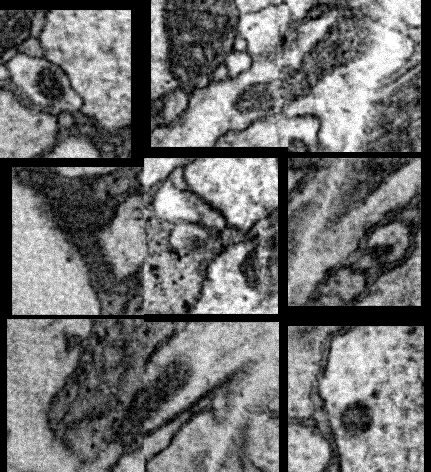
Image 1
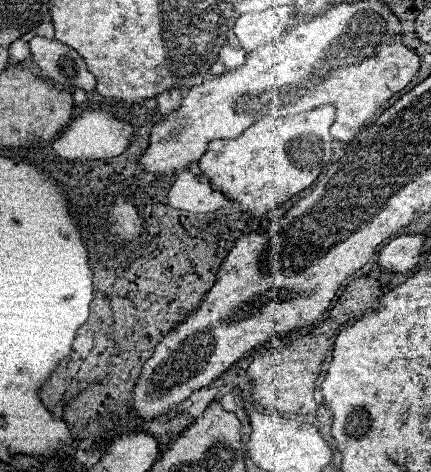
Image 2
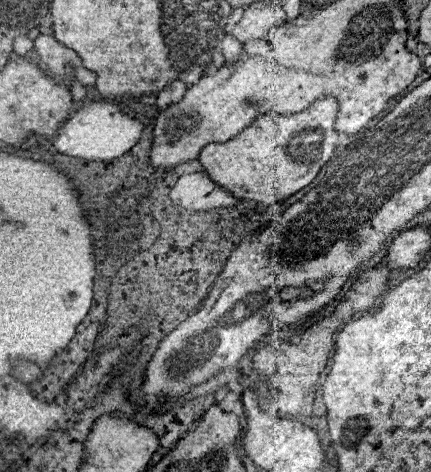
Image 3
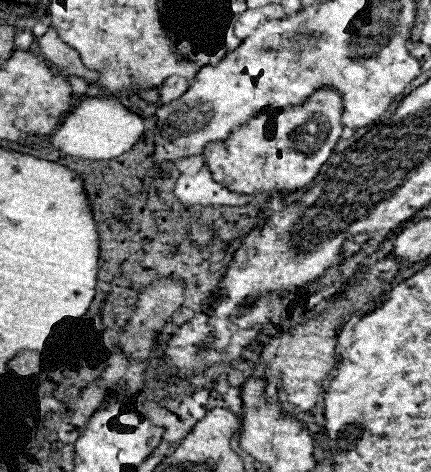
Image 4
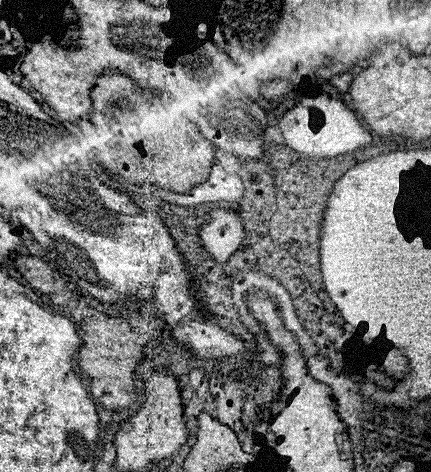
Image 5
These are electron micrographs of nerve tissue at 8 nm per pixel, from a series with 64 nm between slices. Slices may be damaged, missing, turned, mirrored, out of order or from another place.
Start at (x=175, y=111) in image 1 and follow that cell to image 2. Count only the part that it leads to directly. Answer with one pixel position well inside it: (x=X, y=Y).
(x=171, y=100)

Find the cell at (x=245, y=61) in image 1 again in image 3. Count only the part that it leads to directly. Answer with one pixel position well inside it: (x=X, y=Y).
(x=232, y=49)

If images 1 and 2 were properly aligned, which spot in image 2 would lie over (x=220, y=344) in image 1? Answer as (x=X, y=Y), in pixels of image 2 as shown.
(x=232, y=329)

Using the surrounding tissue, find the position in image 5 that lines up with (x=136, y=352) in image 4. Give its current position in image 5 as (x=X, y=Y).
(x=286, y=355)

